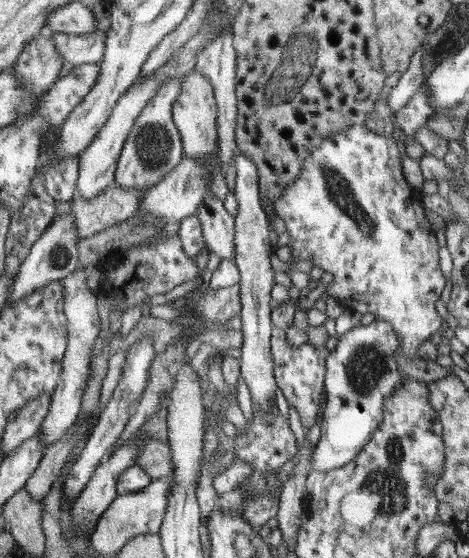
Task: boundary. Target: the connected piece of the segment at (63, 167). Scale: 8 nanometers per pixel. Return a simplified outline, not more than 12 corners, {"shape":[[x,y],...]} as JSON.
{"shape":[[79,162],[45,169],[43,182],[59,202],[77,194]]}

